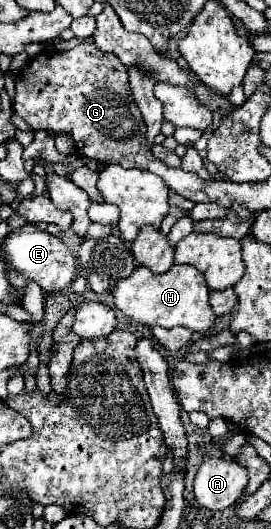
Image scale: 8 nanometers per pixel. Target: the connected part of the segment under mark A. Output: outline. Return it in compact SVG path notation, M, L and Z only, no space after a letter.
M208 459L200 465L194 479L196 501L212 511L222 511L240 501L248 483L244 467L236 461Z

